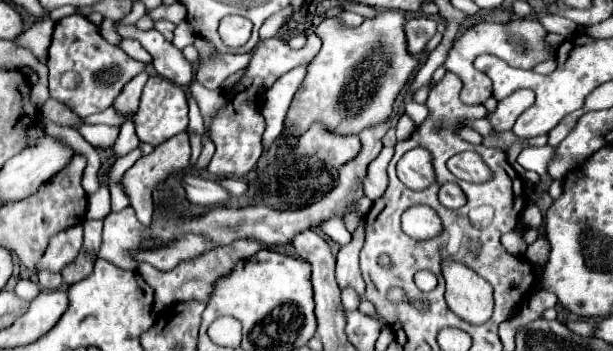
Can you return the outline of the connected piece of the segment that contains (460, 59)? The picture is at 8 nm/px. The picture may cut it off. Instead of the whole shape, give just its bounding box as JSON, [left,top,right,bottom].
[444,18,554,104]

